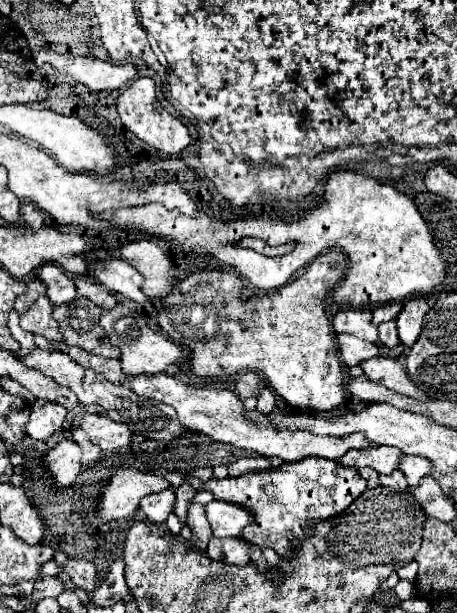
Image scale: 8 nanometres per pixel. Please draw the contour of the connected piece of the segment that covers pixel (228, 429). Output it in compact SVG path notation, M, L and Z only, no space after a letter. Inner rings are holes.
M62 341L54 347L58 347L62 353L68 353L68 357L76 363L80 363L86 369L92 369L94 373L104 375L110 383L120 383L130 387L134 393L166 403L170 407L174 407L174 411L178 413L178 419L184 427L188 427L190 431L198 431L204 433L208 437L212 437L214 441L220 443L228 443L240 449L250 449L258 455L264 457L280 457L282 461L300 461L304 457L324 457L324 459L340 459L348 449L358 449L358 447L370 447L374 443L368 443L364 439L364 435L348 435L344 439L334 439L334 437L318 437L312 435L308 431L278 431L274 427L256 427L252 421L244 419L244 405L242 401L226 389L202 389L202 387L192 387L182 383L178 377L170 377L166 373L156 373L156 375L136 375L136 377L128 377L122 373L120 369L120 361L118 359L104 359L98 355L92 355L84 349L78 347L68 347Z

